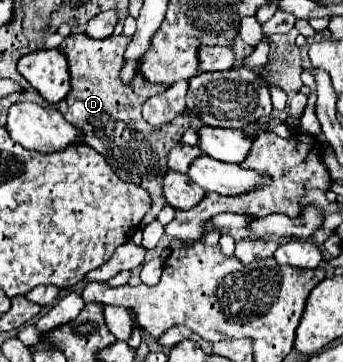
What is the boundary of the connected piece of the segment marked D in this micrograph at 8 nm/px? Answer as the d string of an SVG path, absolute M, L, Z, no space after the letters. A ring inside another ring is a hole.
M74 32L68 38L64 38L60 52L66 56L68 66L70 66L70 94L66 96L68 110L64 118L72 124L78 126L84 132L84 142L98 150L106 162L118 170L116 174L134 184L142 184L144 190L148 190L152 198L152 206L146 212L146 216L140 222L140 228L154 222L158 212L164 208L166 200L162 194L162 178L168 172L166 170L166 154L170 148L174 148L180 142L182 132L190 128L190 116L180 114L176 120L164 126L150 126L142 118L142 104L160 92L166 90L166 86L154 86L138 74L134 78L134 86L126 90L118 82L118 70L122 68L122 54L128 46L130 38L120 34L120 36L110 36L104 40L94 40L88 38L84 32ZM118 108L130 108L130 114L126 114L126 128L130 128L130 134L122 136L118 134Z

